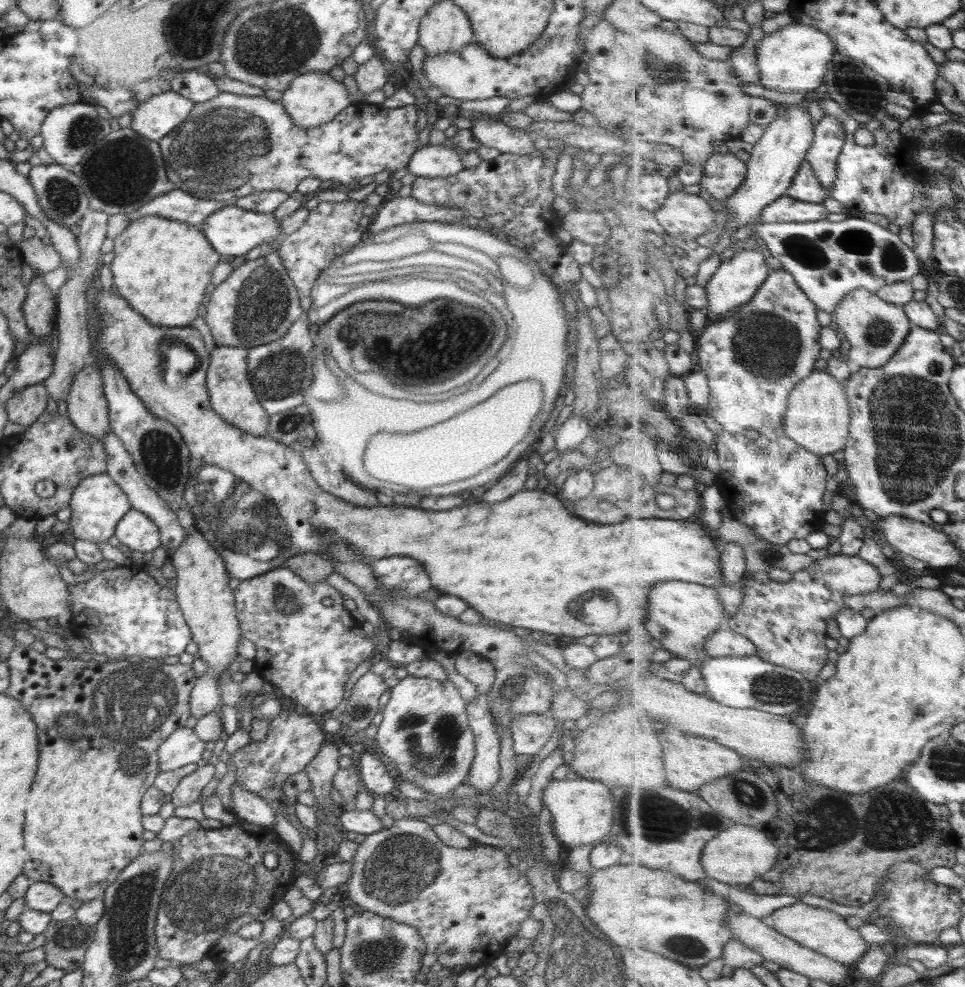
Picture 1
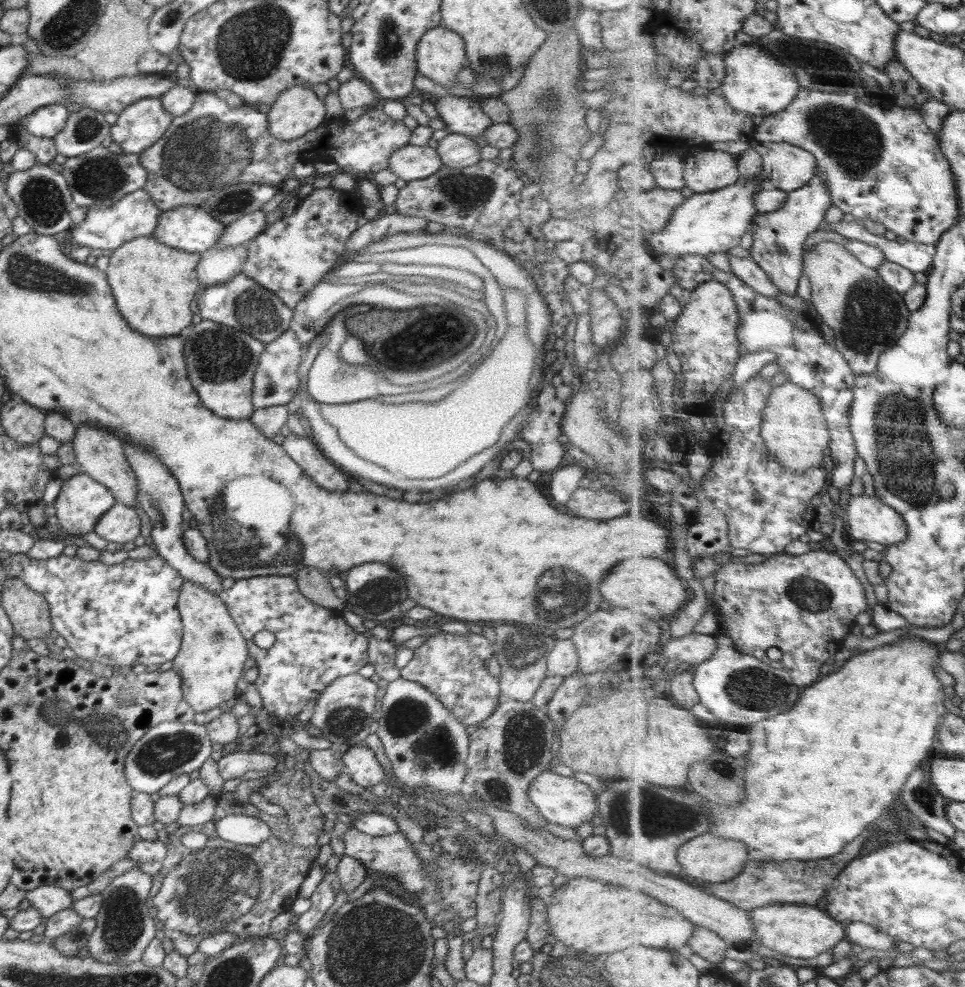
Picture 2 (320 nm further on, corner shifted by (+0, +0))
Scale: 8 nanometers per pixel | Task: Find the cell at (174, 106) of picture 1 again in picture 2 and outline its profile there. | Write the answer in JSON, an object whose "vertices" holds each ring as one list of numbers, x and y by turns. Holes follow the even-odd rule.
{"vertices":[[159,98,140,99,129,104,118,115,117,121,111,126,112,142,120,144,126,154,139,155,145,148,151,147,166,132,174,116,168,114]]}

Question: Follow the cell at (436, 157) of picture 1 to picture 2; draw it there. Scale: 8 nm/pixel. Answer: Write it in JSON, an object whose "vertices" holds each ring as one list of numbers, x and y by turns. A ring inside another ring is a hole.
{"vertices":[[408,144,389,156,389,169,405,181,425,179,444,164,432,147]]}

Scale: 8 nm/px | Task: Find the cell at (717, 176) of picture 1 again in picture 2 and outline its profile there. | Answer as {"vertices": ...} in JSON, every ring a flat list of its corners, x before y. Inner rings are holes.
{"vertices":[[712,149,686,158,687,186,696,193,707,193,731,187,742,180,737,157,731,152]]}

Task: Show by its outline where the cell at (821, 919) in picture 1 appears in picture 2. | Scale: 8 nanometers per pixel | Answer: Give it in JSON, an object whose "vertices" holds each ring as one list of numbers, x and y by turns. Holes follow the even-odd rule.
{"vertices":[[780,904,770,905,751,911,752,919,756,924,756,933,758,933,758,939,762,941,762,944,766,945,770,949,783,953,788,957,794,957,798,959,812,959,833,950,843,938,847,936,847,925,840,923,831,914,826,912,824,906,811,906,800,904]]}

